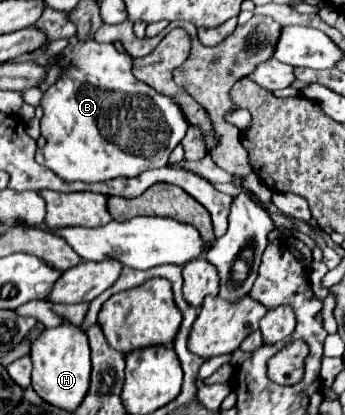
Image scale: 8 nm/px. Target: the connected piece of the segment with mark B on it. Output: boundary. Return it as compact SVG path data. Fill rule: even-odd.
M78 40L58 54L56 64L62 68L62 74L40 100L44 110L40 132L46 138L46 146L36 152L38 164L50 168L68 182L106 182L118 176L138 176L142 170L168 164L168 156L184 138L188 124L172 98L158 94L132 76L130 62L132 56L118 52L114 44L98 44L96 40Z

